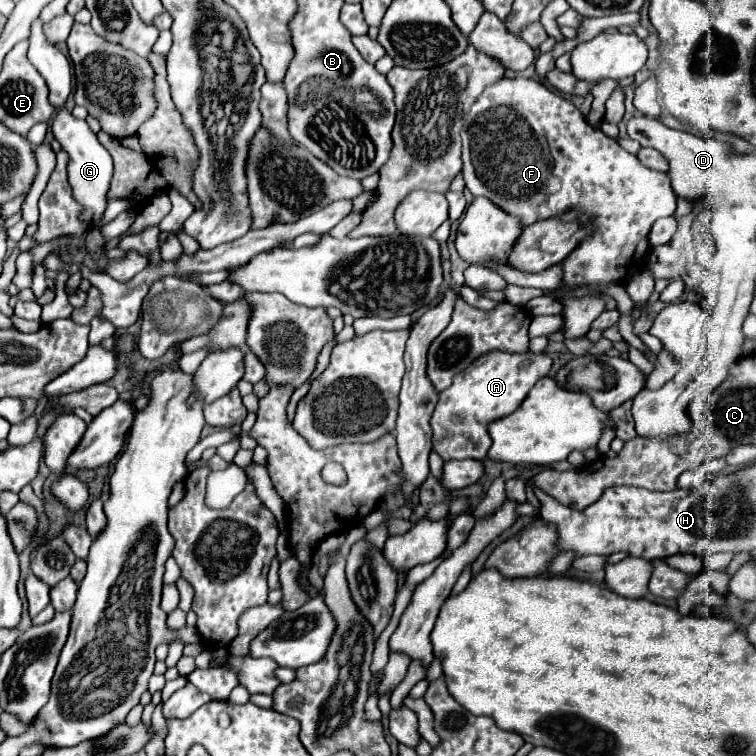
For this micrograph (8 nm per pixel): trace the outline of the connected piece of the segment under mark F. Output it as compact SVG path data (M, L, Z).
M501 78L487 86L463 116L461 138L461 174L469 192L473 196L489 198L513 216L521 216L523 226L551 218L571 208L579 208L593 216L591 222L597 226L597 230L575 248L575 254L565 258L565 286L627 282L645 266L647 254L651 250L647 244L647 232L651 230L651 224L675 212L677 196L665 172L643 166L637 156L623 150L617 140L611 140L601 130L589 126L581 110L571 100L551 92L545 84L533 78Z

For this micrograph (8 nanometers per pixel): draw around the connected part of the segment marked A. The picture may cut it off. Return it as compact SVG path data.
M489 352L475 360L469 368L459 372L449 388L439 392L439 402L431 416L433 430L433 452L437 452L445 462L449 460L485 460L491 438L487 426L511 412L515 412L529 388L543 378L551 368L551 358L547 354L509 354L509 352Z

